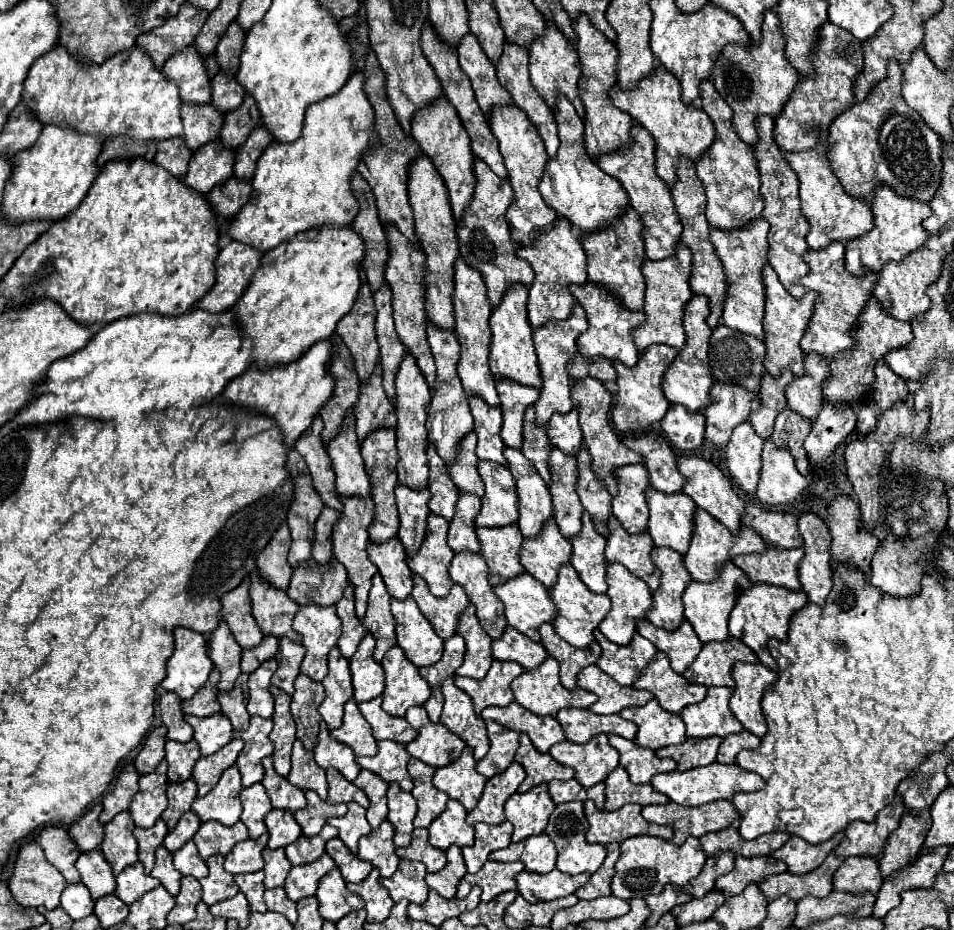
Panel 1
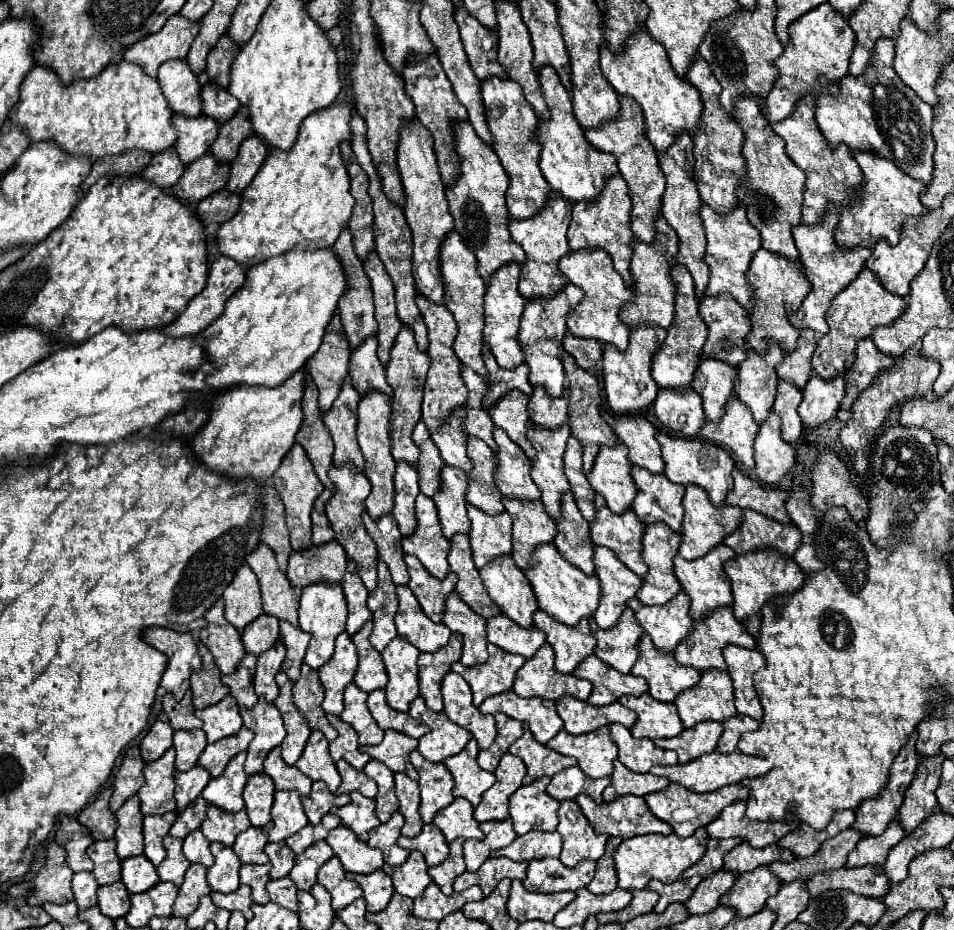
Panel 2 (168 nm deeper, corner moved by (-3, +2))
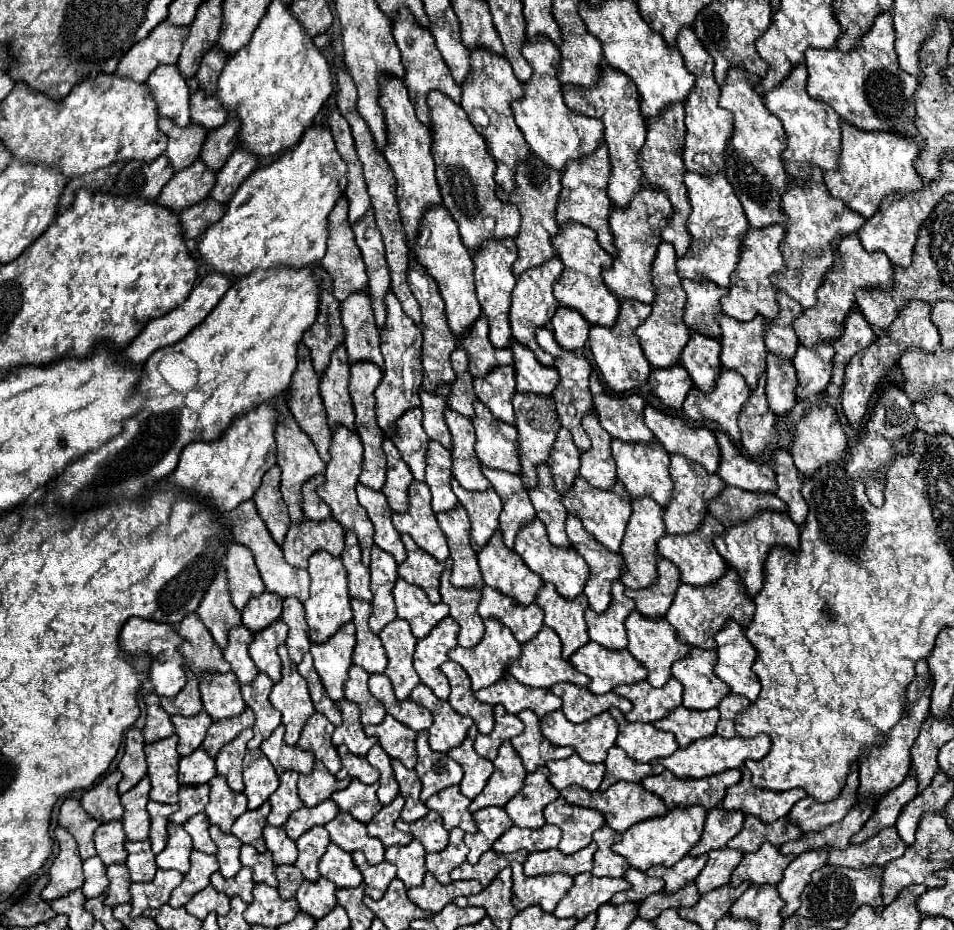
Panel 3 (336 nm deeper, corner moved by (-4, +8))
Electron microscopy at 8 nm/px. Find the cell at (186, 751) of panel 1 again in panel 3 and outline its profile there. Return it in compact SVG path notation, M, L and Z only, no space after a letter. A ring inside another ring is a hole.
M203 711L199 715L195 715L195 717L175 715L175 717L171 717L171 721L173 721L175 733L179 737L179 745L177 745L179 755L189 755L191 751L199 749L207 729L213 723L211 717L207 717L207 713L203 713Z

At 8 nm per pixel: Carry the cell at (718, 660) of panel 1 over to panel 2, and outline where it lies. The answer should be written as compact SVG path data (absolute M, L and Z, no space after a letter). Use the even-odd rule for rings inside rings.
M718 607L716 611L710 611L706 617L702 617L700 621L694 621L694 629L688 637L684 637L676 651L674 651L674 657L678 663L684 663L684 665L690 665L690 667L696 667L698 671L706 671L710 667L716 667L716 669L724 669L724 657L722 657L722 649L726 645L742 645L746 649L754 649L756 647L756 639L746 631L746 627L732 615L732 607Z

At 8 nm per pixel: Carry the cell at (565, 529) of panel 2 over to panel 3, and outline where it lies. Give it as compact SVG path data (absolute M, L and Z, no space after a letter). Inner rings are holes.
M547 465L537 467L539 473L539 487L529 491L531 503L537 511L537 517L547 527L549 541L557 547L569 549L571 541L565 537L565 521L567 521L567 509L563 509L563 499L555 491L555 483L551 479L551 469Z

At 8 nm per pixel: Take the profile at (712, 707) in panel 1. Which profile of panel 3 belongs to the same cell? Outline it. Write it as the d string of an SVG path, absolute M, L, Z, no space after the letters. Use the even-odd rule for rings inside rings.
M691 649L687 659L673 665L673 677L683 685L683 707L697 711L713 709L729 695L729 687L713 673L715 663L715 651Z

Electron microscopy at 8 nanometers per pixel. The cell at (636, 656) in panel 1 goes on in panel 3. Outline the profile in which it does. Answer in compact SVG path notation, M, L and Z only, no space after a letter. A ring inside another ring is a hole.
M615 581L613 583L613 601L607 613L597 615L593 609L585 611L585 621L589 627L591 641L611 651L621 651L627 647L625 619L635 609L635 601L631 601L623 591L625 591L625 585L621 581Z

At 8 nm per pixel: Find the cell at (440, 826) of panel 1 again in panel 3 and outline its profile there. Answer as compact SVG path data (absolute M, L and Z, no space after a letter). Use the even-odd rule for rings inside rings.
M453 785L435 793L435 797L429 797L425 805L443 817L443 825L447 831L459 827L465 833L475 833L477 825L473 823L475 819L469 813L469 803L471 801L459 791L459 785Z

